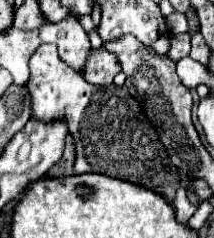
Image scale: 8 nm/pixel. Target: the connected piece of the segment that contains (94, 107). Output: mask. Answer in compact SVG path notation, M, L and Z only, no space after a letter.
M39 45L29 59L29 69L31 77L27 81L27 89L31 95L33 117L41 121L65 117L69 121L69 133L73 135L77 149L75 173L103 173L119 177L163 193L163 197L173 201L175 189L179 187L177 169L169 163L169 157L141 105L125 87L109 85L101 89L89 85L81 73L69 69L59 59L55 45Z

